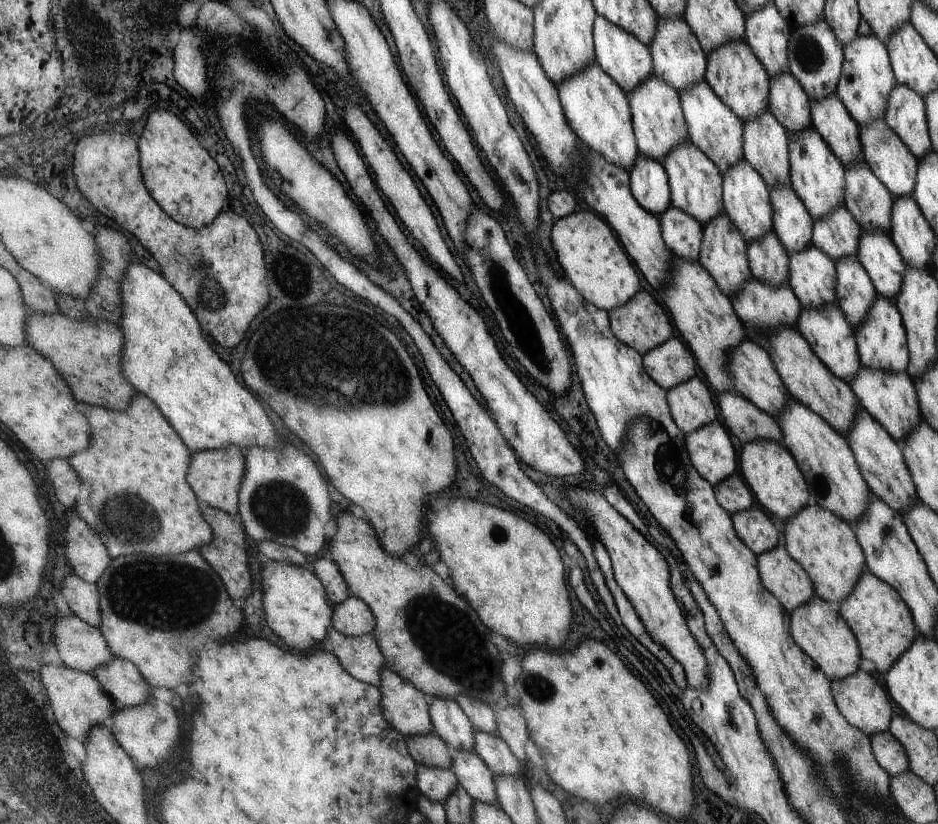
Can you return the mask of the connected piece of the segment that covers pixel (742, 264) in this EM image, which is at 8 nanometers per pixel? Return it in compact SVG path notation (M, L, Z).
M725 210L722 215L703 226L702 250L698 261L712 275L723 293L732 298L738 295L754 276L748 258L748 242Z

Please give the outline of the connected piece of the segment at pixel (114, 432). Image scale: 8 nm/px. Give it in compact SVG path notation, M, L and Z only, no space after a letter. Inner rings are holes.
M136 392L130 406L124 412L106 410L102 406L90 406L86 402L80 402L80 410L84 410L92 422L92 436L96 444L94 448L84 450L84 454L70 458L80 476L88 482L84 484L84 492L80 493L76 510L98 534L102 534L113 558L136 553L175 555L208 544L214 537L214 531L207 519L202 518L196 494L192 492L186 480L192 452L180 440L176 430L166 422L166 418L154 406L154 402L148 400L148 396Z

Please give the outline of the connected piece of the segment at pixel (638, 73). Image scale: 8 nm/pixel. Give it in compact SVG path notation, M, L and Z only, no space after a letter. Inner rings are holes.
M597 16L594 26L594 39L597 54L595 60L623 87L625 92L634 91L653 76L655 65L654 59L651 57L651 50L627 30L616 26L615 23L603 16Z

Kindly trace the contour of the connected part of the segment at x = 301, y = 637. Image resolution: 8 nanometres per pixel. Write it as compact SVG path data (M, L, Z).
M264 559L260 572L263 586L263 613L270 628L300 652L326 642L327 630L332 627L335 604L327 595L327 589L310 570L302 565L285 564Z

